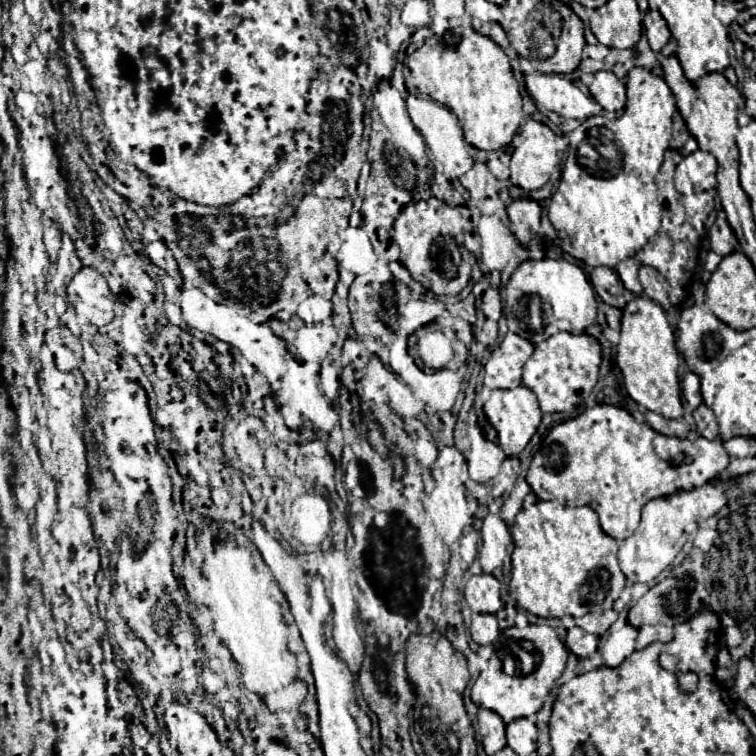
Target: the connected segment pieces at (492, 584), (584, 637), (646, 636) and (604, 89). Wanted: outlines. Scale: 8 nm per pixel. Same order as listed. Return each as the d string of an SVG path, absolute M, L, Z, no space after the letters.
M488 573L470 575L464 585L464 595L472 613L490 613L494 615L500 607L500 583Z
M572 627L572 629L568 631L566 645L568 645L568 649L570 649L576 657L586 659L586 657L590 657L590 655L596 651L598 639L596 639L594 635L578 629L578 627Z
M642 625L642 627L638 627L636 649L644 649L644 647L648 647L654 641L656 641L656 627L654 625Z
M596 71L594 81L590 83L592 99L606 111L620 111L626 107L626 93L622 83L614 77L612 71Z

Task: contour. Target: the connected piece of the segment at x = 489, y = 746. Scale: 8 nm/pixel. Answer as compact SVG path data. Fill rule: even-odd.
M480 709L476 723L478 723L478 733L482 737L482 747L484 747L486 755L492 755L506 747L506 739L504 739L506 725L500 721L500 717L496 713L492 713L488 709Z

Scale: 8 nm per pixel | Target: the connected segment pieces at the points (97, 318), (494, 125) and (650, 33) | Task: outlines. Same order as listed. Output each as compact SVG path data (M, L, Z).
M82 267L78 273L74 273L74 277L70 279L68 289L66 289L66 299L72 305L74 313L82 321L88 321L92 325L106 325L114 317L116 301L114 301L114 295L112 295L110 287L108 287L108 277L102 275L94 267Z
M456 27L424 41L406 61L414 87L450 107L464 127L464 141L476 149L502 151L522 121L520 81L510 69L510 57L486 35Z
M648 11L644 15L644 27L646 27L646 37L652 51L660 51L670 41L670 31L666 27L666 21L660 17L660 13Z

